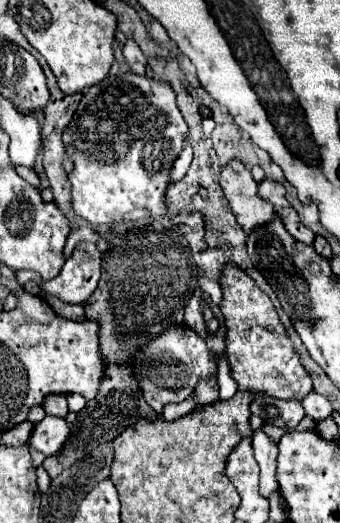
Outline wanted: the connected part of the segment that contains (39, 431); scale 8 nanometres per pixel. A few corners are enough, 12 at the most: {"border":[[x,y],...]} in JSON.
{"border":[[64,418],[34,424],[28,446],[52,456],[70,428]]}

